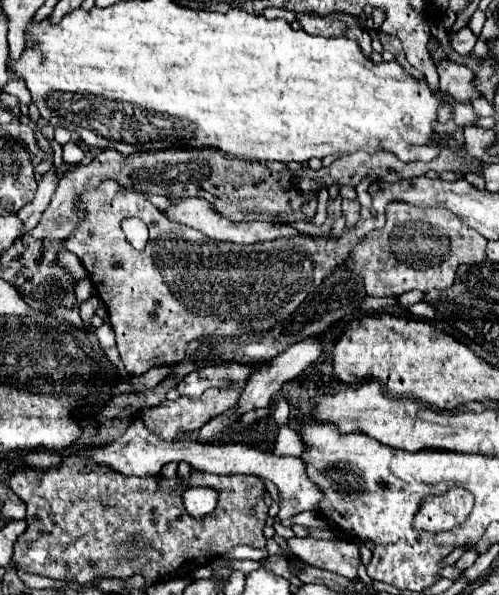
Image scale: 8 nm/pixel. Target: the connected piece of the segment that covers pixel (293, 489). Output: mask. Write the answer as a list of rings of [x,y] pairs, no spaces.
[[[135,418],[121,438],[117,438],[115,442],[103,448],[95,448],[87,452],[85,456],[95,460],[97,464],[107,464],[109,468],[125,476],[157,474],[163,464],[181,462],[181,460],[191,464],[195,470],[211,472],[211,474],[253,474],[273,482],[279,488],[279,496],[281,496],[279,520],[293,518],[295,514],[305,510],[317,510],[319,502],[323,500],[323,490],[313,480],[307,478],[303,460],[299,458],[277,456],[271,450],[263,450],[259,446],[249,446],[249,444],[199,444],[193,440],[159,440],[159,436],[151,436],[151,432],[147,432],[143,420],[135,420]]]

